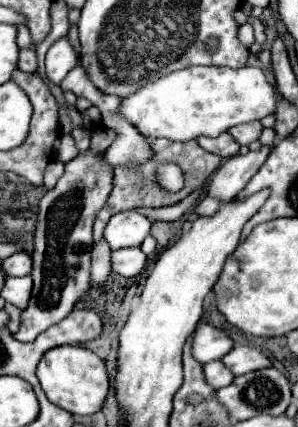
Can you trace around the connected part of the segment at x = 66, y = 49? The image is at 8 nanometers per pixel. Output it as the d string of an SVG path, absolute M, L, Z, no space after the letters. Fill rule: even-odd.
M60 38L52 44L52 48L46 54L46 76L50 82L60 84L64 76L78 64L78 58L68 44L68 38Z

